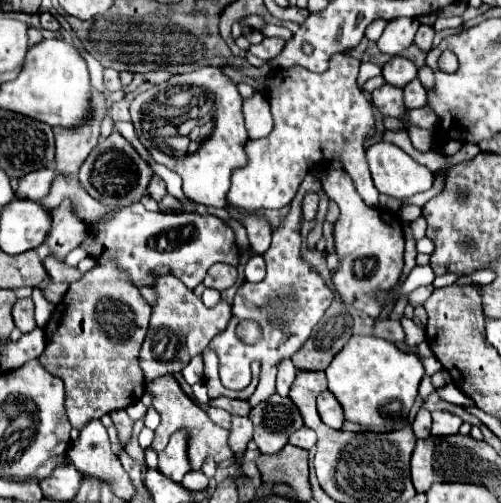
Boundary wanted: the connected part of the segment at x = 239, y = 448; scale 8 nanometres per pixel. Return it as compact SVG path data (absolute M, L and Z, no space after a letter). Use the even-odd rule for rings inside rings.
M234 415L232 417L232 427L230 427L230 437L228 437L228 445L234 451L234 457L238 459L244 451L248 441L252 439L252 421L248 417L240 417Z

